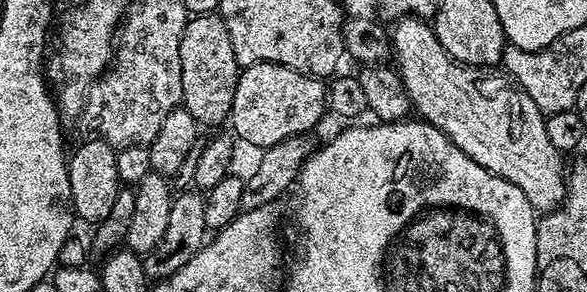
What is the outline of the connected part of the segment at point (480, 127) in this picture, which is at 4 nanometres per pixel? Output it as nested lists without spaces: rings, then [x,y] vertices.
[[[404,16],[394,23],[395,31],[390,31],[389,37],[393,47],[393,62],[399,71],[399,79],[411,97],[414,113],[422,121],[442,130],[465,156],[477,160],[481,168],[501,176],[501,180],[509,180],[509,184],[517,184],[521,192],[525,192],[525,200],[536,212],[546,212],[555,209],[563,202],[567,191],[565,177],[564,155],[549,140],[545,133],[547,119],[533,104],[531,97],[510,77],[475,78],[476,71],[453,60],[445,48],[437,40],[434,29],[424,19],[414,16]]]

